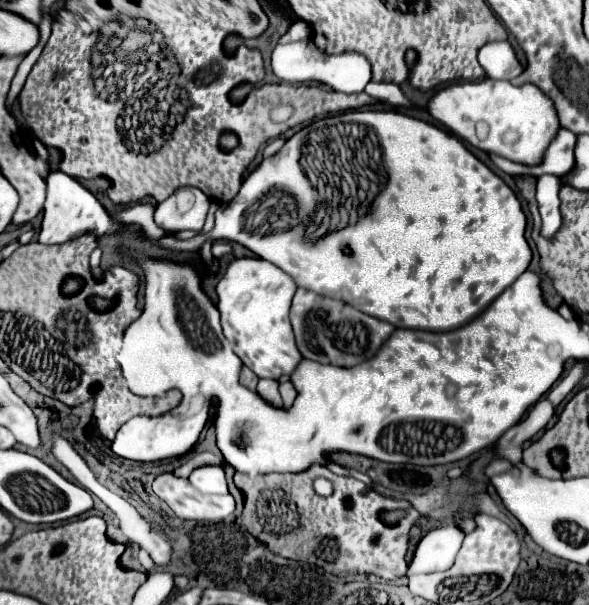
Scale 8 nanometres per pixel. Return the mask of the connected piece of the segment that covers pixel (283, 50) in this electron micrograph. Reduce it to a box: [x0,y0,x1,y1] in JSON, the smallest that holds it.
[272,39,372,93]

